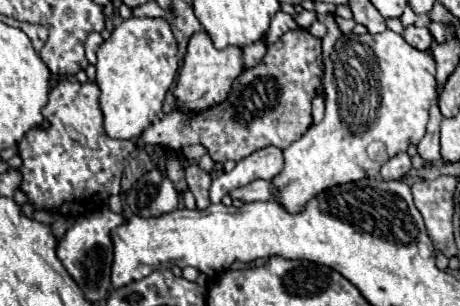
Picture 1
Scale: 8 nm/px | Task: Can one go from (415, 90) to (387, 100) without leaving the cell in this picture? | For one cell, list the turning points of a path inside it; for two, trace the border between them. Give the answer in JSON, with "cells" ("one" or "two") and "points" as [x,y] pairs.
{"cells":"one","points":[[401,96]]}

